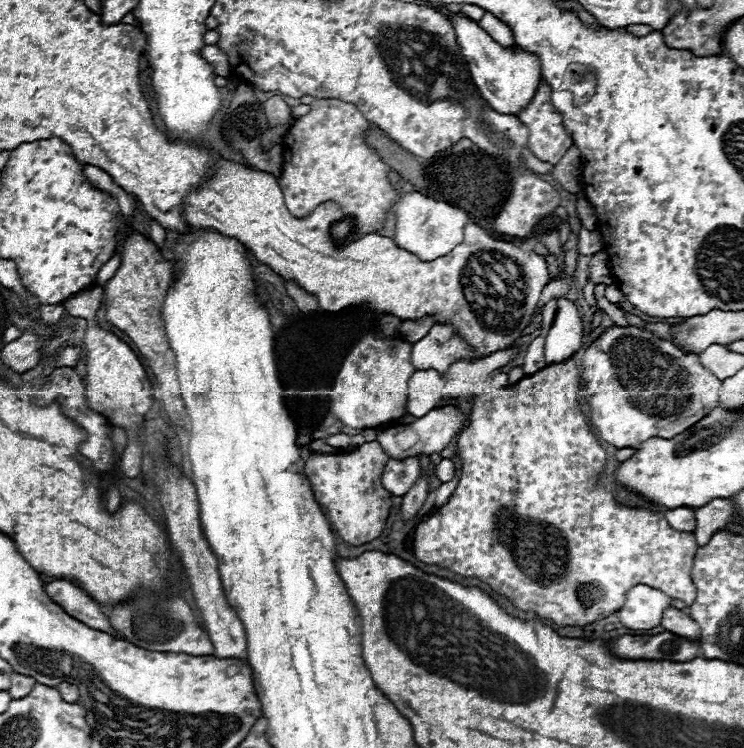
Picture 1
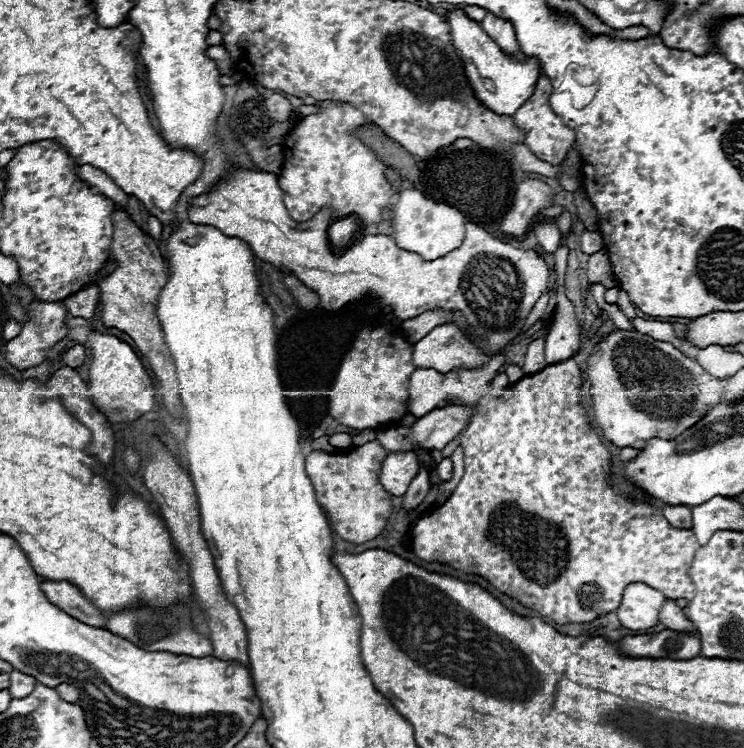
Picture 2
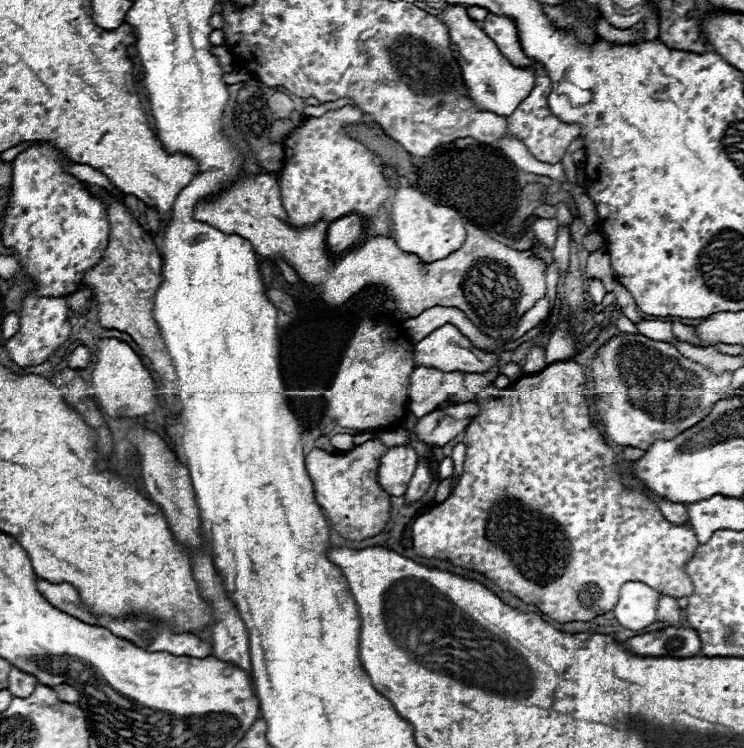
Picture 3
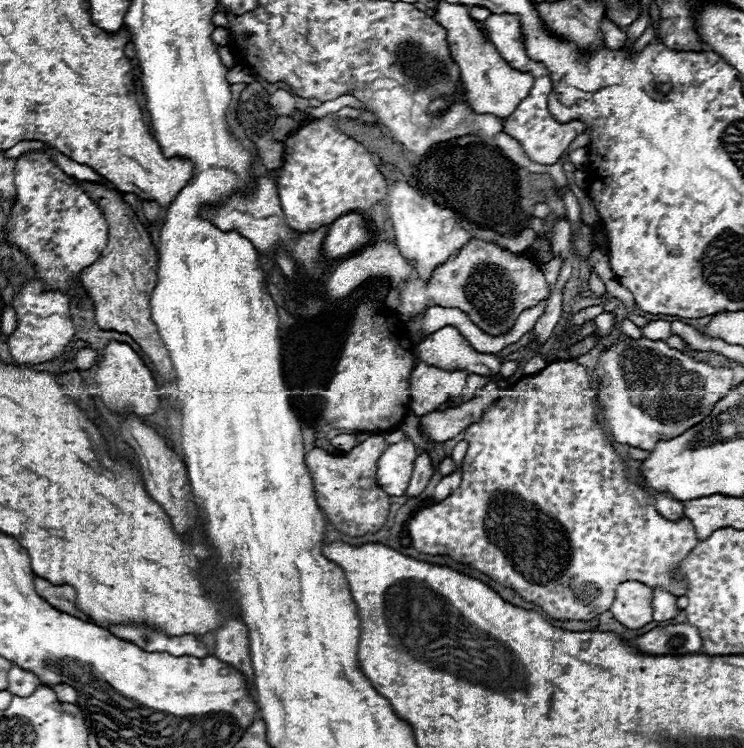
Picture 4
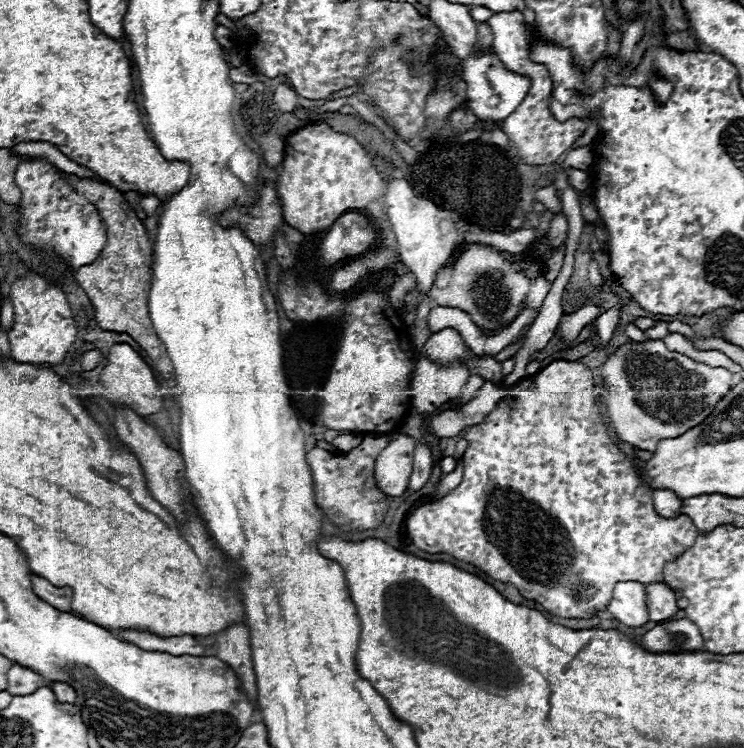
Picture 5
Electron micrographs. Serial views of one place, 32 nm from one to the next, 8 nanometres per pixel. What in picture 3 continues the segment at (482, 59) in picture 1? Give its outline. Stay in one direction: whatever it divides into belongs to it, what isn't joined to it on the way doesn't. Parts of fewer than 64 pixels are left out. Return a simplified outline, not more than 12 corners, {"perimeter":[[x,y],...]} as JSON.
{"perimeter":[[464,6],[438,16],[482,112],[510,116],[534,88]]}

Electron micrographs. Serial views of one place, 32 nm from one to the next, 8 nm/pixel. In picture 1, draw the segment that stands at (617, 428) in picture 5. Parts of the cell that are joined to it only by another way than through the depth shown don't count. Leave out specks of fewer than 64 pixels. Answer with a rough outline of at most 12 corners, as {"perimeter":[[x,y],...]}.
{"perimeter":[[634,326],[586,350],[592,426],[636,450],[718,406],[722,380]]}

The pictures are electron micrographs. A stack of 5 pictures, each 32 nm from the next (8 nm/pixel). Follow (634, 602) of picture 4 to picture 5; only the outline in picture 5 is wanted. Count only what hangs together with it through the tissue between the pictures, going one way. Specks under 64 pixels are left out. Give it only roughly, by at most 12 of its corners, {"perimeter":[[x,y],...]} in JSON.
{"perimeter":[[618,582],[606,606],[626,626],[648,622],[640,582]]}

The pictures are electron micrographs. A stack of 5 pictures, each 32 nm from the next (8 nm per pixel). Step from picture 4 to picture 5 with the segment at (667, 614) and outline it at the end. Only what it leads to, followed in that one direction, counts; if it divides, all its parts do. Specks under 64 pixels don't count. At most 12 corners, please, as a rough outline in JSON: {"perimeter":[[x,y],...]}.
{"perimeter":[[644,584],[652,622],[674,618],[678,596],[666,584]]}

